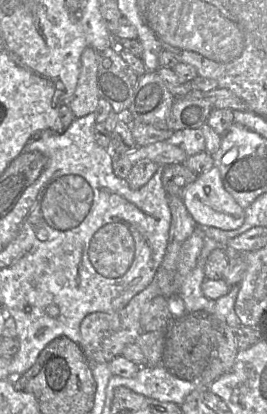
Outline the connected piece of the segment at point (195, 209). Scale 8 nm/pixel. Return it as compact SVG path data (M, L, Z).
M216 166L198 175L185 190L182 200L199 227L234 230L245 219L245 209L225 190Z

